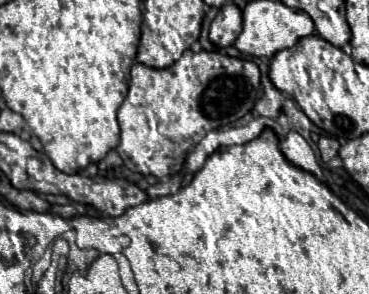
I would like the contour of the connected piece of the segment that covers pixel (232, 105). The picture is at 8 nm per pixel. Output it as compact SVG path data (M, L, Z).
M185 50L175 64L161 70L137 62L131 68L129 92L117 112L121 128L117 152L133 172L175 176L185 156L209 130L229 126L253 110L257 88L261 94L261 70L255 62L219 52Z

